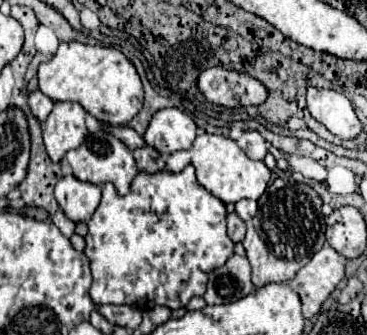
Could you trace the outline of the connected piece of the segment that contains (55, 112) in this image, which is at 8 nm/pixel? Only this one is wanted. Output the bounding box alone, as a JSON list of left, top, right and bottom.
[42,101,86,161]

